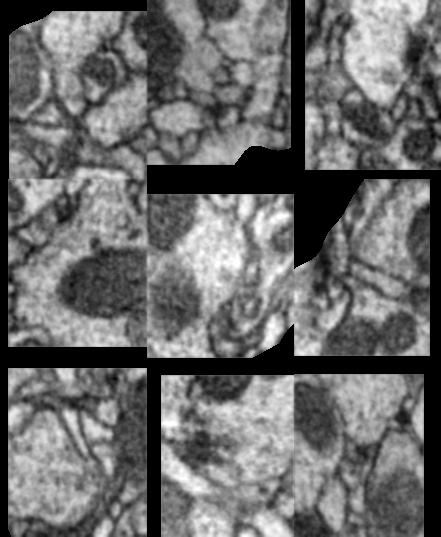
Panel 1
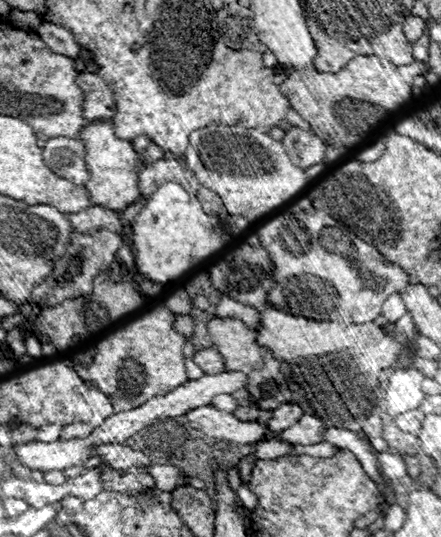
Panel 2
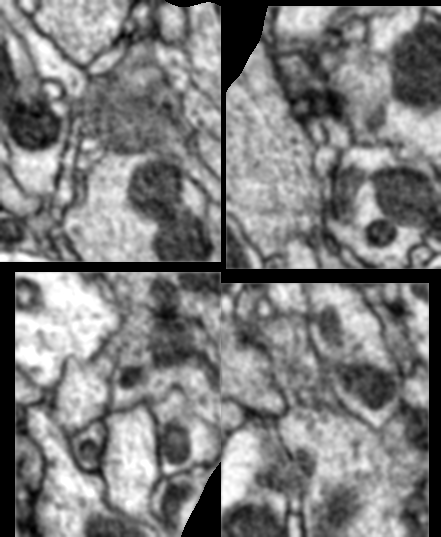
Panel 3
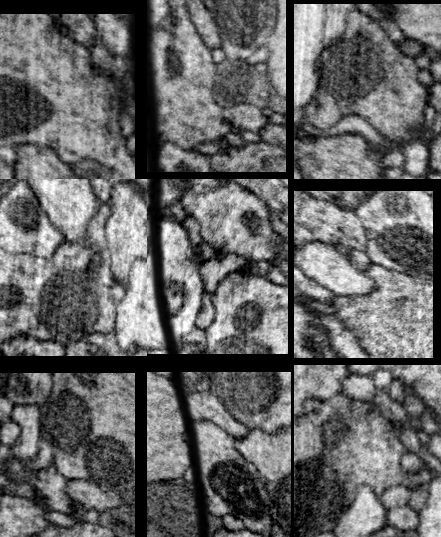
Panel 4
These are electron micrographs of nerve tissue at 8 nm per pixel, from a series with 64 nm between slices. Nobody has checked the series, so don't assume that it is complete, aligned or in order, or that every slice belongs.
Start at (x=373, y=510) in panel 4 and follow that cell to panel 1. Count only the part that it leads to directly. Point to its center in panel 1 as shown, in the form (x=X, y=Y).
(x=178, y=117)

